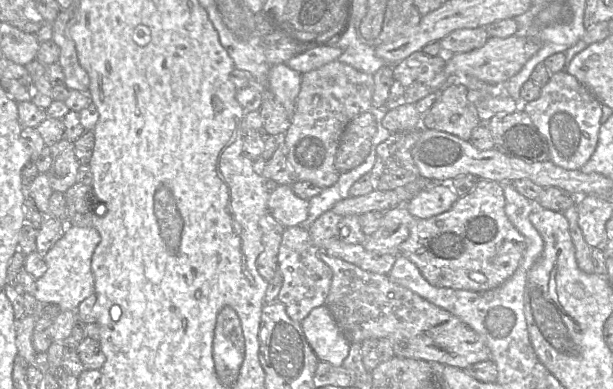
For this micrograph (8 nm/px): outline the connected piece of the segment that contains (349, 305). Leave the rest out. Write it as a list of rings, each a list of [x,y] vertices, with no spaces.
[[[321,249],[319,259],[327,264],[333,273],[325,305],[350,345],[351,343],[361,344],[370,338],[387,338],[392,344],[395,356],[438,362],[461,369],[490,359],[491,354],[487,344],[471,327],[452,313],[434,305],[408,288],[392,282],[389,275],[365,271],[340,258],[331,257]]]

